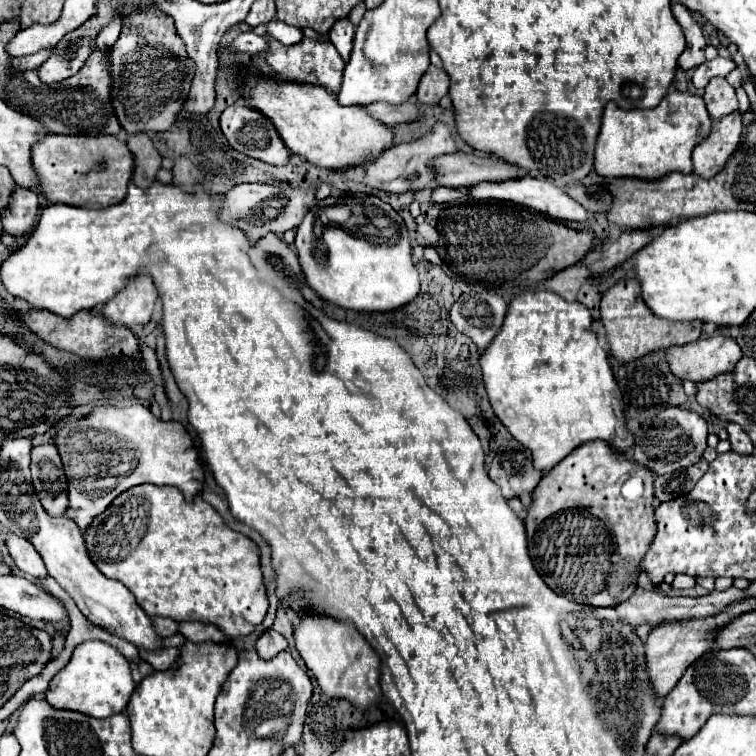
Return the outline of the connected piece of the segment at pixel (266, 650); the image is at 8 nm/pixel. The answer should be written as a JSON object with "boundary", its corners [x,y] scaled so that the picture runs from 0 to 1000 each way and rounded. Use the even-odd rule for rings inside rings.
{"boundary":[[[351,833],[343,847],[340,847],[340,862],[345,865],[345,870],[356,873],[361,868],[366,868],[369,862],[374,862],[380,857],[380,847],[364,836],[364,833]]]}

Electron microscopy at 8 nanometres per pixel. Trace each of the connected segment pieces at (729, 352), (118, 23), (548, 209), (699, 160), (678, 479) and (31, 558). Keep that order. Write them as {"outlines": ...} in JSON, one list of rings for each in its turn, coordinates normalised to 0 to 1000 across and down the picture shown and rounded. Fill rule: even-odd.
{"outlines":[[[[954,442],[943,443],[940,447],[927,447],[917,455],[882,460],[882,481],[885,481],[888,492],[901,503],[917,503],[917,505],[938,503],[938,500],[946,500],[948,495],[967,492],[980,474],[983,474],[983,466],[975,458],[975,452],[970,447]]],[[[155,17],[155,21],[151,26],[142,34],[132,41],[127,50],[128,62],[135,69],[142,69],[142,63],[157,50],[157,46],[161,40],[161,28],[159,20]]],[[[694,230],[689,235],[671,235],[671,238],[660,238],[660,241],[631,241],[620,246],[620,262],[627,266],[669,266],[679,270],[689,270],[689,272],[700,272],[710,280],[726,283],[734,291],[750,291],[750,294],[776,294],[776,278],[766,270],[758,267],[758,262],[753,262],[742,249],[737,249],[729,241],[716,241],[716,235],[705,235],[702,230]]],[[[978,148],[946,161],[938,183],[917,198],[917,228],[927,235],[943,235],[959,222],[964,206],[978,196],[980,180],[983,159]]],[[[927,606],[919,616],[911,616],[906,622],[896,622],[896,627],[877,627],[866,632],[866,661],[869,664],[885,664],[898,656],[906,656],[917,648],[917,643],[925,638],[925,632],[935,624],[938,614]]],[[[9,706],[9,725],[15,730],[15,738],[20,741],[22,751],[44,765],[62,765],[62,751],[52,735],[52,730],[44,725],[44,720],[22,706]]]]}

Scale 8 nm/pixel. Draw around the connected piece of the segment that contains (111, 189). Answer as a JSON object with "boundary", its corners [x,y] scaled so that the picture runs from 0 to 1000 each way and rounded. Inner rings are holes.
{"boundary":[[[75,180],[57,183],[44,196],[44,222],[54,238],[52,254],[67,267],[107,275],[136,275],[168,259],[179,212],[168,188],[157,180]],[[128,262],[128,265],[126,265]]]}

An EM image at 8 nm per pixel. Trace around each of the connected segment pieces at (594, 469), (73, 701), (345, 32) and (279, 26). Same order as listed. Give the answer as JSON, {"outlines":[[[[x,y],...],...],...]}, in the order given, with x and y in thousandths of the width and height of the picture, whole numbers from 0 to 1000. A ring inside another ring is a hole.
{"outlines":[[[[795,582],[769,587],[731,622],[718,627],[716,638],[705,648],[705,664],[694,683],[694,698],[705,749],[729,780],[758,796],[779,802],[816,802],[840,783],[843,762],[848,757],[845,746],[866,706],[864,632],[866,627],[861,622],[843,616]],[[832,632],[840,638],[837,659],[829,659],[821,651]]],[[[115,847],[99,854],[89,881],[81,884],[65,902],[62,929],[78,939],[97,939],[123,950],[142,950],[165,939],[176,910],[179,905],[173,899],[171,873],[139,849]]],[[[462,24],[456,26],[446,26],[440,32],[440,37],[435,40],[435,53],[440,56],[440,61],[446,63],[446,69],[451,71],[451,77],[459,82],[462,79],[462,71],[464,71],[464,61],[467,61],[467,40],[470,34],[464,32]]],[[[361,24],[358,29],[353,29],[353,32],[345,32],[345,34],[335,37],[335,42],[343,45],[343,48],[356,45],[358,50],[369,53],[369,56],[377,58],[377,61],[385,61],[385,58],[393,58],[393,56],[401,53],[401,45],[398,45],[396,37],[388,37],[388,34],[382,34],[382,32],[374,32],[374,29],[369,29],[369,26],[364,26],[364,24]]]]}

